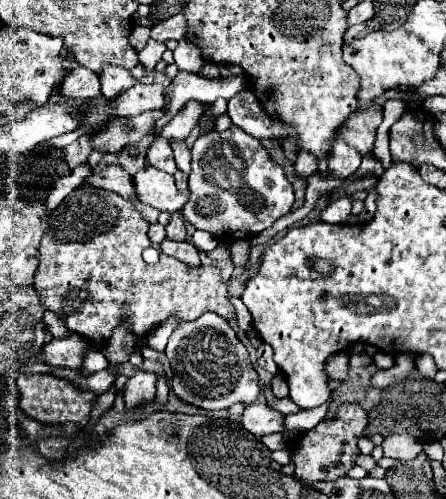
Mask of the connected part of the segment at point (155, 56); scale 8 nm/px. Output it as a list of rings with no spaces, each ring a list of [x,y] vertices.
[[[149,39],[147,45],[151,45],[151,47],[147,47],[145,51],[141,51],[139,55],[141,55],[141,59],[145,59],[145,67],[153,67],[155,69],[155,65],[161,61],[161,55],[163,55],[163,51],[167,47],[165,47],[165,43],[159,43],[155,39]]]

